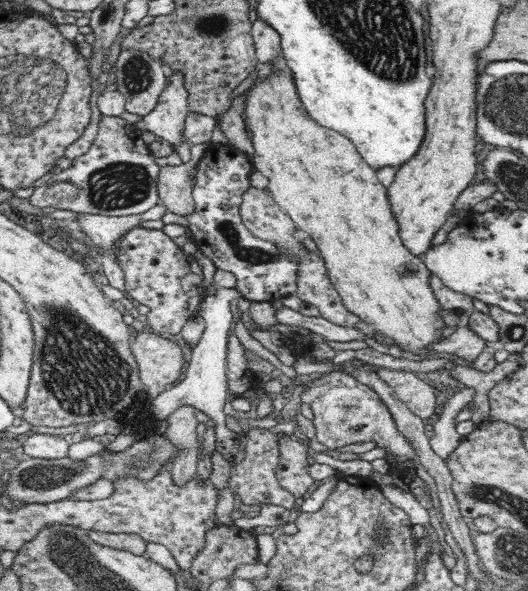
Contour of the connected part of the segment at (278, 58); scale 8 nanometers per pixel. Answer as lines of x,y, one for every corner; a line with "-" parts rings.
257,17
252,23
252,35
258,62
272,62
275,69
285,67
279,33
269,23

